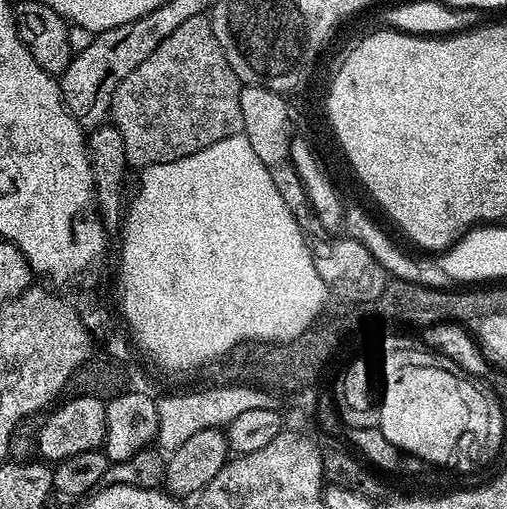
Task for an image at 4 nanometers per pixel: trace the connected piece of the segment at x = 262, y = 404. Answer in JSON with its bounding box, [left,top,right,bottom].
[155,388,276,452]

